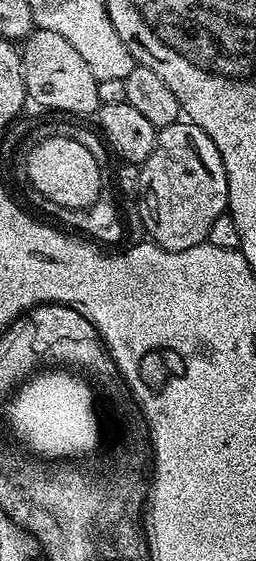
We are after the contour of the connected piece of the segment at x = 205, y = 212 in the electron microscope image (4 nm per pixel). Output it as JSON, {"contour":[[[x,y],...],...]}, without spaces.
{"contour":[[[187,119],[175,121],[159,130],[156,135],[154,151],[140,168],[140,181],[137,183],[137,195],[134,198],[136,213],[144,224],[147,240],[154,245],[161,245],[170,251],[186,251],[186,247],[203,245],[208,240],[210,226],[228,208],[228,180],[226,167],[222,163],[222,155],[218,155],[218,147],[198,126]]]}

